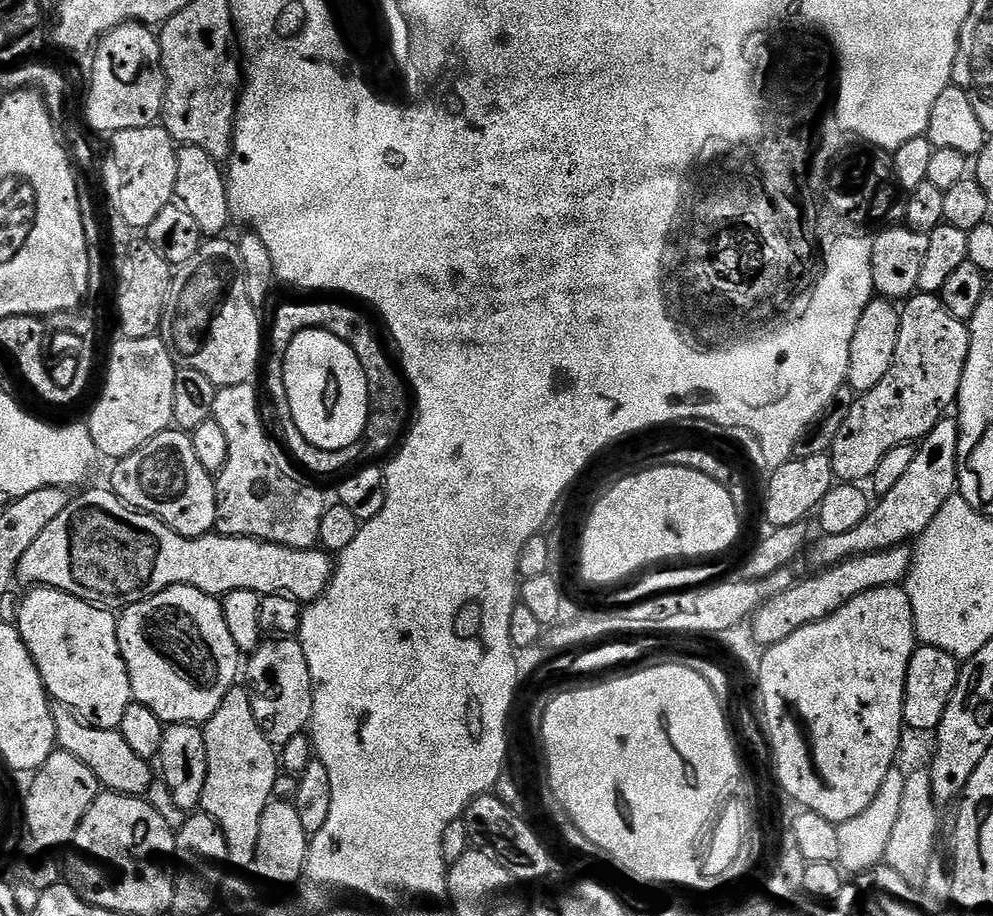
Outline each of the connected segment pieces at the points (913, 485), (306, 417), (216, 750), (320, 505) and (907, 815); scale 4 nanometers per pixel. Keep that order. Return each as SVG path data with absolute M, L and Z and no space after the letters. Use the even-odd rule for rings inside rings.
M941 418L930 430L930 434L919 441L914 462L910 462L906 474L884 496L879 497L869 507L866 518L846 534L821 535L816 545L813 543L812 560L816 566L840 564L852 556L871 552L881 552L887 548L898 548L915 541L934 522L934 514L951 496L957 495L959 478L958 440L959 426L955 419ZM877 503L877 504L876 504ZM909 540L909 541L908 541Z
M307 328L290 342L284 355L284 385L290 402L290 414L302 430L302 438L322 450L342 450L346 446L360 444L368 425L368 379L362 362L354 350L342 338L330 334L325 328Z
M233 686L222 698L222 706L214 710L207 724L203 725L206 738L208 777L206 790L202 790L200 808L226 834L228 864L236 870L248 870L255 865L258 850L258 829L262 826L262 814L274 797L274 782L278 775L278 752L265 731L254 718L254 706L250 706L247 687Z
M249 382L239 384L238 386L230 386L229 388L219 389L214 398L214 414L212 419L218 422L218 426L222 426L222 431L226 433L227 453L226 466L222 466L220 472L215 473L216 482L216 527L215 531L222 536L245 536L246 538L254 538L255 540L265 540L267 544L281 544L282 546L290 546L291 548L314 548L320 543L320 531L322 530L322 514L326 507L326 499L324 500L324 492L320 488L315 488L311 484L313 481L299 467L294 466L293 461L286 455L285 449L279 443L276 444L268 437L268 432L264 429L264 420L260 417L260 396L256 393L255 383Z
M914 770L905 775L905 793L902 794L901 809L898 812L897 825L890 834L889 845L883 861L887 867L902 874L903 880L914 892L922 890L926 884L928 868L932 854L936 850L934 840L938 830L938 805L933 798L931 773L927 770Z

